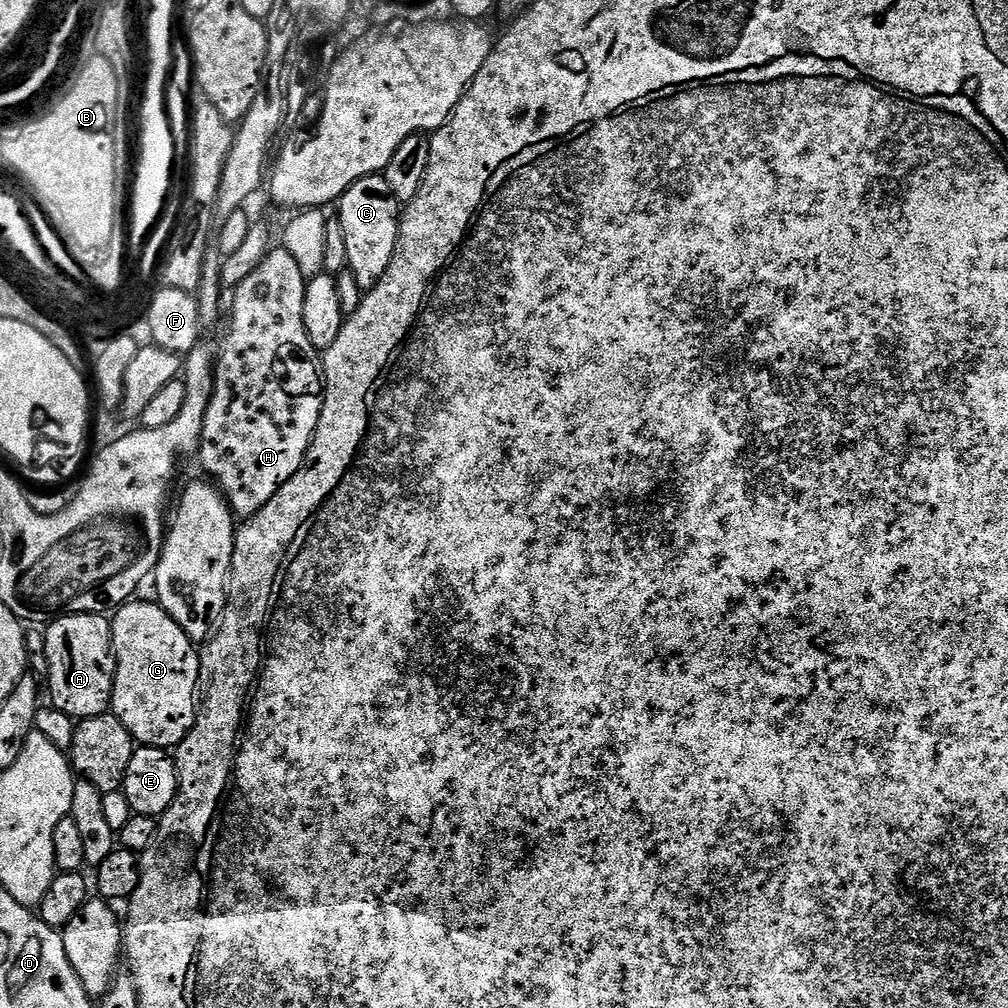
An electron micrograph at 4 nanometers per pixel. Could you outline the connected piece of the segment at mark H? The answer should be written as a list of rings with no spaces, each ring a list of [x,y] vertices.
[[[280,246],[277,252],[269,251],[258,270],[231,293],[232,325],[216,360],[214,394],[202,422],[198,459],[204,467],[203,475],[220,489],[229,508],[240,518],[258,514],[278,494],[280,487],[304,467],[324,405],[318,352],[312,347],[303,322],[305,285],[306,277],[298,270],[298,262]]]

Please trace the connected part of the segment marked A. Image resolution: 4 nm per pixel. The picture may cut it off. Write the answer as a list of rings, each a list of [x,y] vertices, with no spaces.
[[[73,612],[57,616],[43,629],[46,638],[48,675],[46,688],[52,691],[51,707],[79,722],[105,715],[112,707],[116,655],[112,653],[112,621],[94,612]]]

